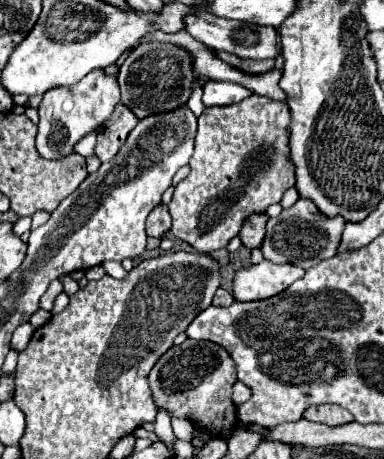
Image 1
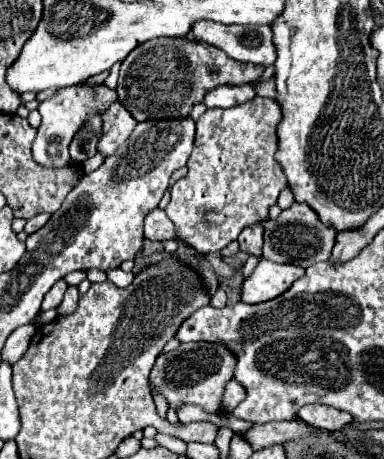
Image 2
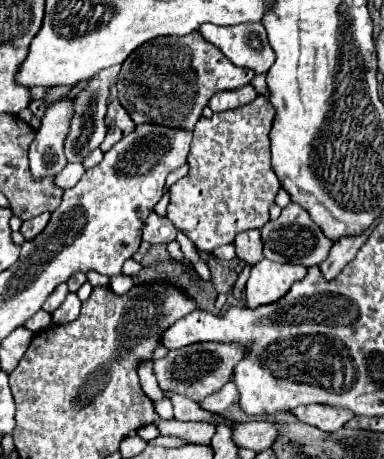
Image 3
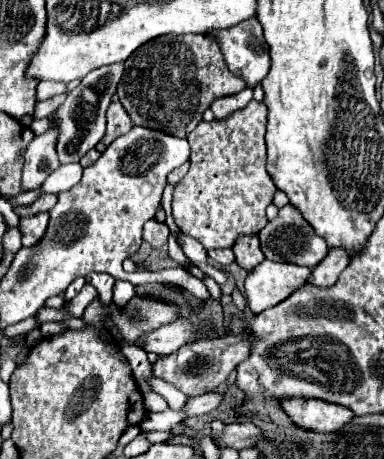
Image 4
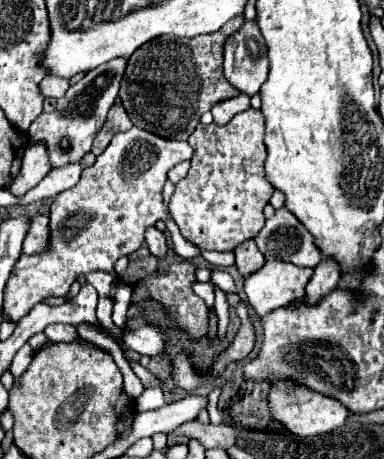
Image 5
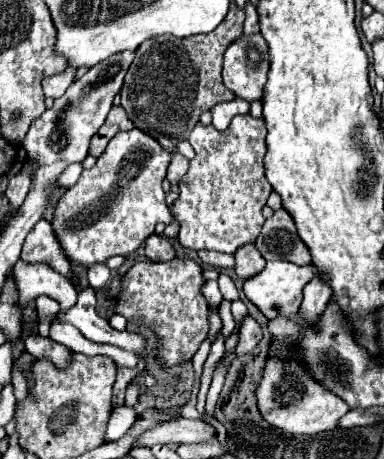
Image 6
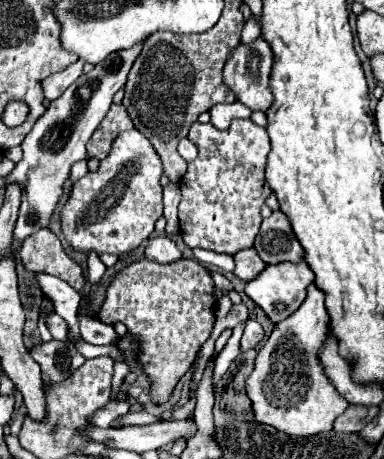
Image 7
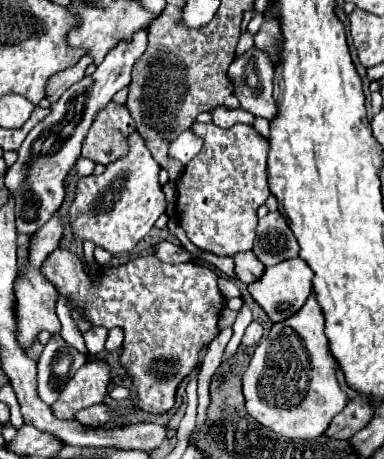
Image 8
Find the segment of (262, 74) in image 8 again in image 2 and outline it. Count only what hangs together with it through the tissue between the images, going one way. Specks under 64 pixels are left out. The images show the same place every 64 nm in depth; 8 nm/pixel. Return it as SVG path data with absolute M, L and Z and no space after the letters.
M200 20L200 24L192 26L190 34L204 40L206 44L220 48L236 62L248 62L266 68L276 60L272 30L268 26L240 28L240 26L222 26L210 20Z

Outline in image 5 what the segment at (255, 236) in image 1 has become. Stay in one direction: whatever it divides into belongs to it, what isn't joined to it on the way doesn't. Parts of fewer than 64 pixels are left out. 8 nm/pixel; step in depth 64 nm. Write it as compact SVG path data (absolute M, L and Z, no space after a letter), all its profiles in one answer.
M246 240L244 244L240 244L234 250L234 254L236 254L236 268L238 268L238 272L242 276L248 276L248 274L260 270L264 266L264 262L266 262L262 252L256 248L254 240Z

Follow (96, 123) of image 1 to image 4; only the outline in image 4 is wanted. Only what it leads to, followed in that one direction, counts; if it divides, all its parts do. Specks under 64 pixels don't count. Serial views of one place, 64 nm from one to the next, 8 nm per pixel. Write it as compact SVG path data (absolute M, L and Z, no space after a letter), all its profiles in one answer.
M50 128L48 132L36 136L26 152L24 152L24 170L22 170L22 190L34 190L38 188L46 176L60 166L56 160L56 130Z

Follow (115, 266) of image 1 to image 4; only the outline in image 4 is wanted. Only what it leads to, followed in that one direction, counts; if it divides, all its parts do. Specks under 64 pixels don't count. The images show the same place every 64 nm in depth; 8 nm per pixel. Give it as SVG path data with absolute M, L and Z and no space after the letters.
M118 280L118 282L114 284L114 298L112 298L112 302L114 302L114 306L116 306L118 310L122 310L122 308L130 302L132 296L134 296L134 286L132 286L130 282Z

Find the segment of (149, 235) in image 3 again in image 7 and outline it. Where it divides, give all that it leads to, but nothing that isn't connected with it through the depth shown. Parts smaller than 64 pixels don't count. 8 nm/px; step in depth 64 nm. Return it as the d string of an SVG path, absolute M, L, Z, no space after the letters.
M158 236L158 238L150 240L150 244L146 248L146 258L160 262L160 264L168 264L168 262L180 260L182 252L178 250L178 246L168 236Z

